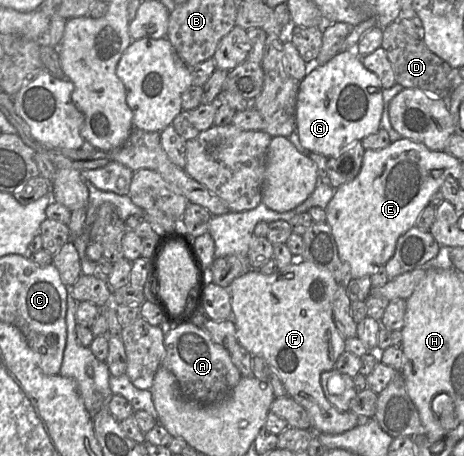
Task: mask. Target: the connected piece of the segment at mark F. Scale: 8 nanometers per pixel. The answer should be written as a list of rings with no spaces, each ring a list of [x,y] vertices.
[[[293,256],[293,263],[271,275],[250,269],[227,287],[238,343],[252,356],[261,357],[270,365],[284,385],[287,395],[307,412],[312,424],[311,429],[316,435],[340,434],[371,419],[360,417],[350,410],[336,409],[326,398],[321,386],[321,374],[332,370],[339,356],[345,352],[345,339],[333,321],[333,300],[338,288],[339,284],[329,271],[304,261],[301,256]]]

